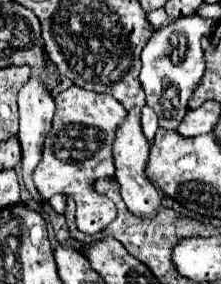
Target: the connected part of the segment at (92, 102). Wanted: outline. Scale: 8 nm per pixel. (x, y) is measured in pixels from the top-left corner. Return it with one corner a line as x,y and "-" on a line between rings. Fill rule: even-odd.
72,85
56,97
56,115
52,129
44,141
42,163
34,171
34,183
44,201
56,193
72,195
76,201
76,225
82,233
98,233
116,217
112,199
96,193
94,183
112,177
112,145
118,125
124,123
126,109
112,95
100,95

